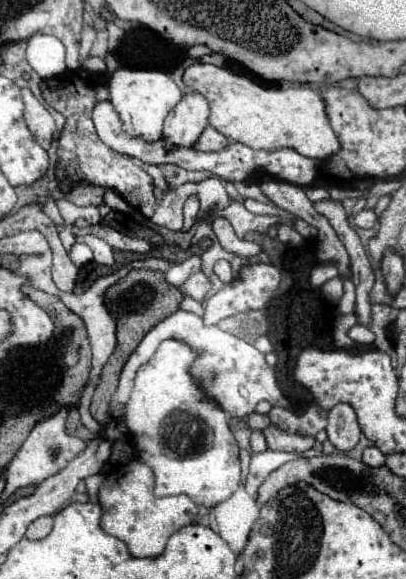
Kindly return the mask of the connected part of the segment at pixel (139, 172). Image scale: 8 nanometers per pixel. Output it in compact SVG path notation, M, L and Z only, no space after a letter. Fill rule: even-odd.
M74 73L64 75L64 77L68 77L68 79L50 79L50 81L42 83L42 93L46 95L48 105L54 107L56 111L60 111L66 117L66 125L64 125L64 131L62 131L60 141L58 141L58 155L60 155L58 179L64 185L84 179L88 183L112 189L124 201L128 201L132 207L146 213L148 219L150 219L152 213L154 213L154 207L156 207L156 199L154 199L154 193L152 193L152 179L144 171L143 162L125 154L120 155L120 153L112 151L108 145L102 143L102 139L96 135L96 129L94 129L94 123L92 123L92 117L90 117L92 109L96 105L94 89L84 79L76 79L78 75L74 75ZM128 157L139 167L136 167ZM62 163L76 163L76 165L64 165L64 169L62 169Z

